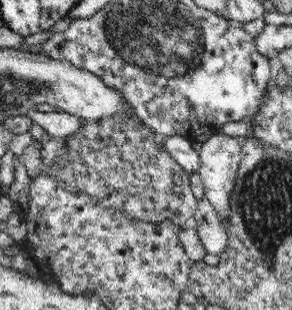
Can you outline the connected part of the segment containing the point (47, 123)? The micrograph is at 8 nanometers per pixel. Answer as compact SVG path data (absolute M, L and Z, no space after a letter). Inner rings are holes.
M30 110L28 116L32 122L39 125L55 139L65 139L73 136L82 129L82 119L69 113L58 113Z

